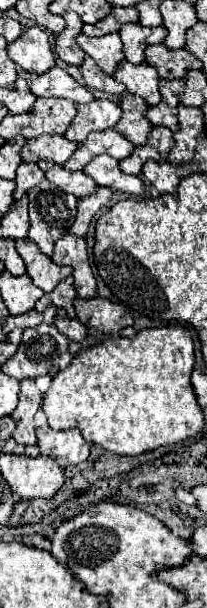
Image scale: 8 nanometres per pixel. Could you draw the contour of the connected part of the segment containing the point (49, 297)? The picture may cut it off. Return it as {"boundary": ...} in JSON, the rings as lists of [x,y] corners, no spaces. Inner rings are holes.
{"boundary":[[[68,276],[64,278],[52,292],[44,294],[38,302],[36,302],[36,310],[44,310],[46,306],[54,304],[58,308],[64,308],[68,312],[68,316],[76,318],[76,312],[74,312],[74,306],[72,306],[72,300],[76,298],[76,290],[74,290],[74,278]]]}

